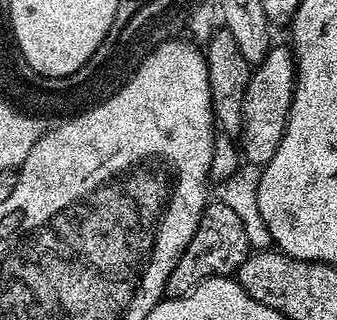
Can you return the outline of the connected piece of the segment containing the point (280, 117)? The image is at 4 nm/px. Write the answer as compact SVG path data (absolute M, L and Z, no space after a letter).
M271 46L264 61L257 64L250 72L248 89L244 97L244 113L242 114L242 159L256 165L259 169L266 166L276 153L280 141L288 125L288 113L294 100L294 81L296 64L294 52L289 46Z

